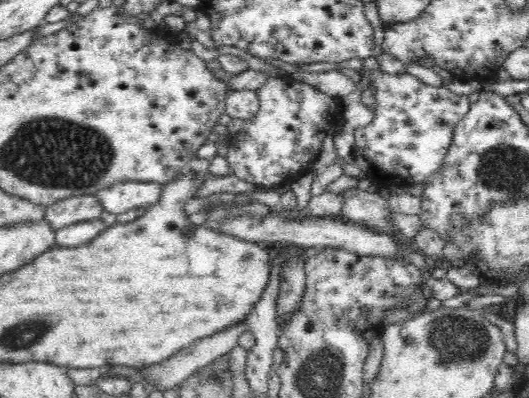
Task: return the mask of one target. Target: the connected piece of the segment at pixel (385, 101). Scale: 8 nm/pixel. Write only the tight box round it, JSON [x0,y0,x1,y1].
[353,69,471,186]

